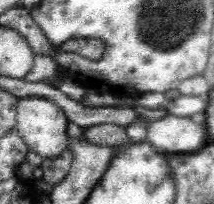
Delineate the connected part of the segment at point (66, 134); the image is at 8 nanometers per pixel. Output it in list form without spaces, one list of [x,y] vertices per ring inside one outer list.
[[[37,96],[21,98],[16,110],[16,120],[16,129],[24,144],[29,151],[43,159],[55,158],[68,149],[73,129],[66,113],[56,103]]]

